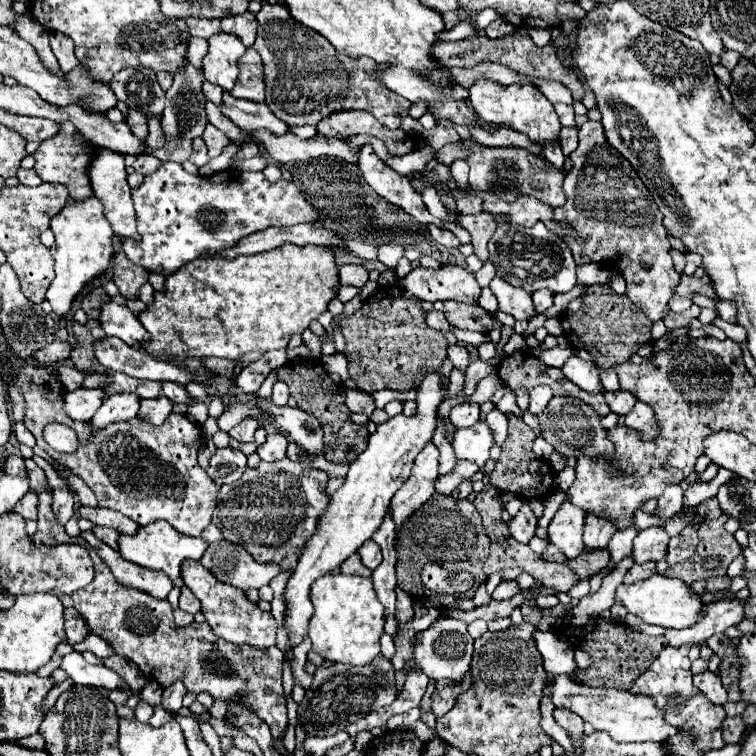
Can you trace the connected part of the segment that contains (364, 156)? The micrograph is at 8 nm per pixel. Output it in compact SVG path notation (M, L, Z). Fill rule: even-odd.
M368 144L360 148L360 172L366 178L366 182L370 184L370 188L378 196L382 196L390 204L402 208L404 212L414 216L420 224L426 224L426 222L436 224L436 222L440 222L438 218L434 218L426 210L426 206L422 202L422 196L408 184L408 178L402 178L402 174L388 168L374 154L372 146L368 146Z

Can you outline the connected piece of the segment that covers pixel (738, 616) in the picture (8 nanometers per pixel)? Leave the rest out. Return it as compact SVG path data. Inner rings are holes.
M724 598L716 600L708 606L704 606L706 616L700 618L690 628L684 630L666 630L666 640L670 646L682 646L682 644L698 644L702 640L708 640L714 634L724 632L730 626L738 626L746 614L744 614L744 600L738 598Z

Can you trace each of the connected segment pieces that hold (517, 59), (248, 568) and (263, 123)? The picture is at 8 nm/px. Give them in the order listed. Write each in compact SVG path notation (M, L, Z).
M510 34L498 40L490 40L486 36L478 36L478 38L470 38L470 40L460 40L460 42L444 42L438 44L434 48L434 54L438 56L438 62L442 62L444 66L462 66L462 68L472 68L480 62L496 62L496 64L504 64L520 74L528 74L528 76L536 76L536 78L548 78L548 80L558 80L562 82L574 96L576 102L582 102L584 98L584 84L578 78L578 74L570 68L564 66L556 54L556 46L548 44L544 48L538 48L530 36L522 36L522 34Z
M226 540L212 542L206 548L200 564L204 564L220 582L240 590L262 588L282 572L276 564L258 562L248 550Z
M224 92L220 112L228 116L242 130L252 132L258 128L266 128L274 134L284 134L288 130L288 126L280 118L276 118L264 102L248 102L248 100L232 98L230 92Z

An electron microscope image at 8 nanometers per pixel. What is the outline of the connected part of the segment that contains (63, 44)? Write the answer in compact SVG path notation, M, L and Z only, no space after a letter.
M50 32L50 44L52 44L52 52L58 58L58 64L64 72L70 72L78 62L74 56L74 42L60 34L60 32Z

